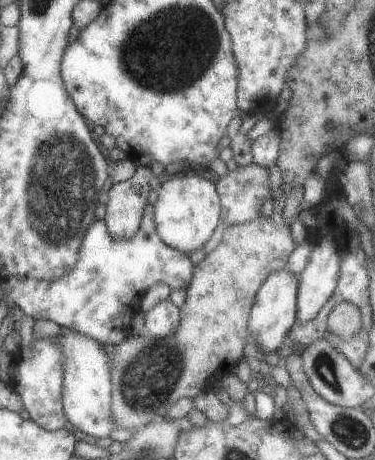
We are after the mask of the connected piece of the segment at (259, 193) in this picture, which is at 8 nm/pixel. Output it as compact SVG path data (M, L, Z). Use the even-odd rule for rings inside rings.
M252 163L236 166L214 184L219 197L219 219L224 227L254 219L260 208L270 198L268 170Z

